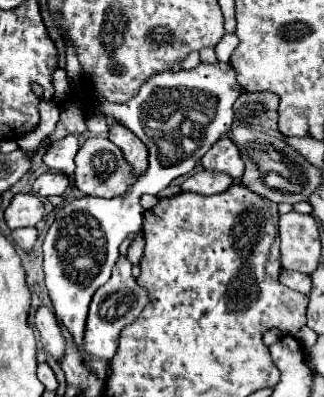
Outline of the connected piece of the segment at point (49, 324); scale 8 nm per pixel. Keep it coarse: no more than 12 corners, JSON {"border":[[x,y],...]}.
{"border":[[41,307],[35,315],[43,349],[59,361],[65,337],[55,313]]}

